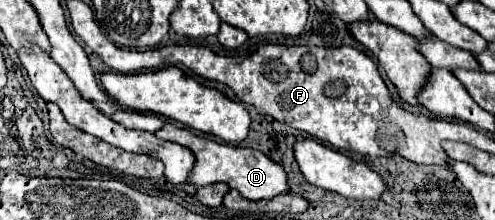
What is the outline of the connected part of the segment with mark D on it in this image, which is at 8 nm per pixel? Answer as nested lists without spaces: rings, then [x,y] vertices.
[[[170,122],[162,130],[158,130],[156,136],[160,140],[168,140],[168,142],[176,142],[180,146],[186,146],[194,154],[196,162],[194,162],[194,168],[190,170],[188,184],[208,186],[208,184],[224,182],[230,188],[238,190],[248,200],[264,200],[264,198],[272,198],[272,196],[288,192],[284,168],[280,164],[272,162],[268,156],[264,156],[258,150],[234,148],[230,144],[220,144],[220,142],[214,142],[214,140],[208,140],[208,138],[200,138],[186,128],[176,128]]]

